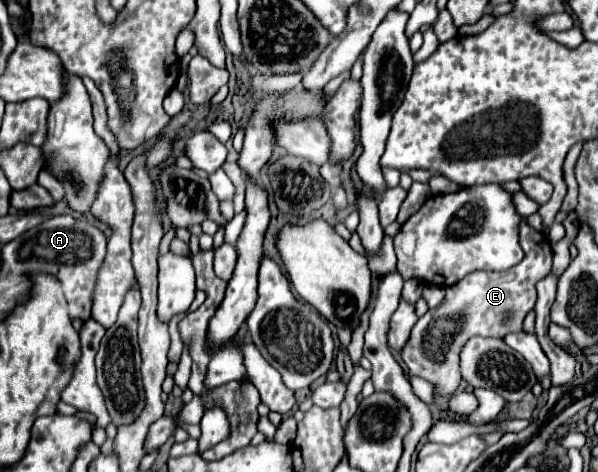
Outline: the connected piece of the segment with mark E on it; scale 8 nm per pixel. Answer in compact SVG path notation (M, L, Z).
M520 226L520 246L524 250L522 262L502 272L474 272L462 282L446 288L446 298L440 306L428 310L418 318L410 340L402 348L402 358L410 374L416 374L434 384L436 396L451 397L462 380L460 376L460 350L464 342L472 336L494 336L504 338L504 334L522 330L524 316L534 308L536 302L536 282L542 280L552 270L552 248L548 238L526 226Z

